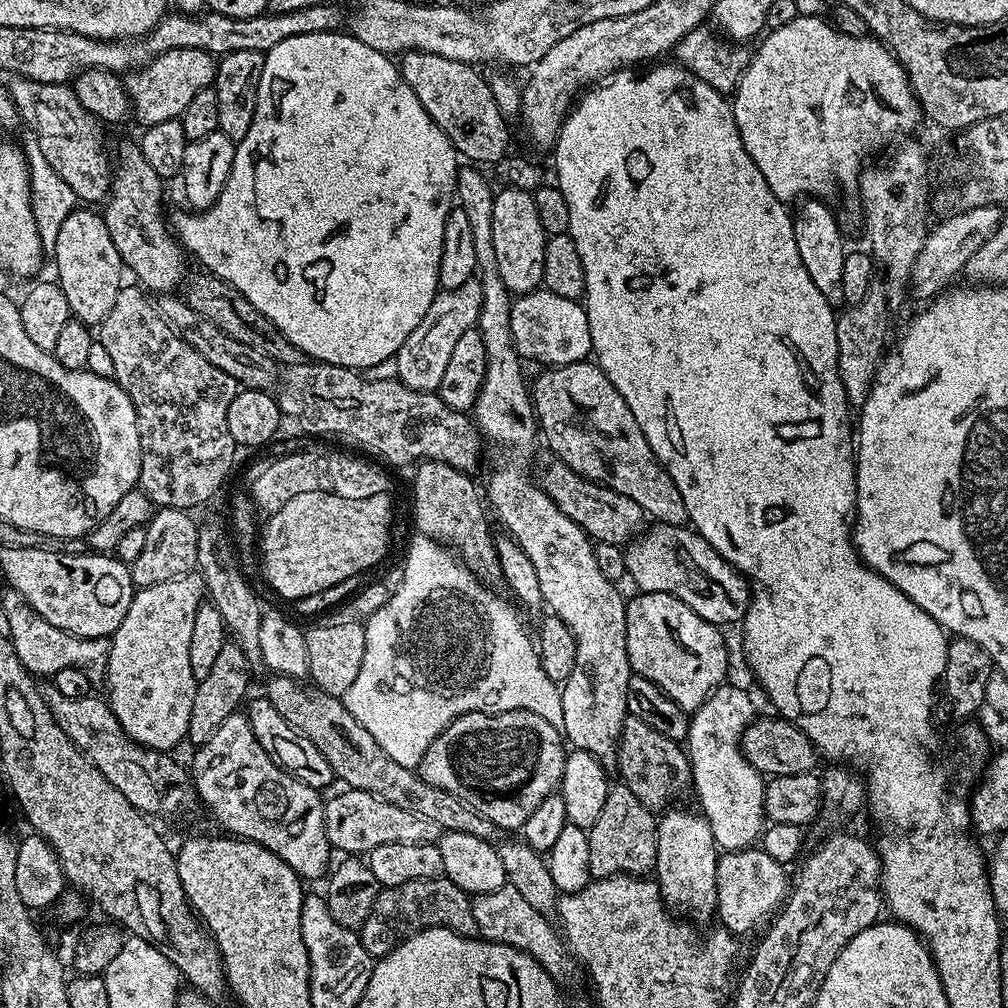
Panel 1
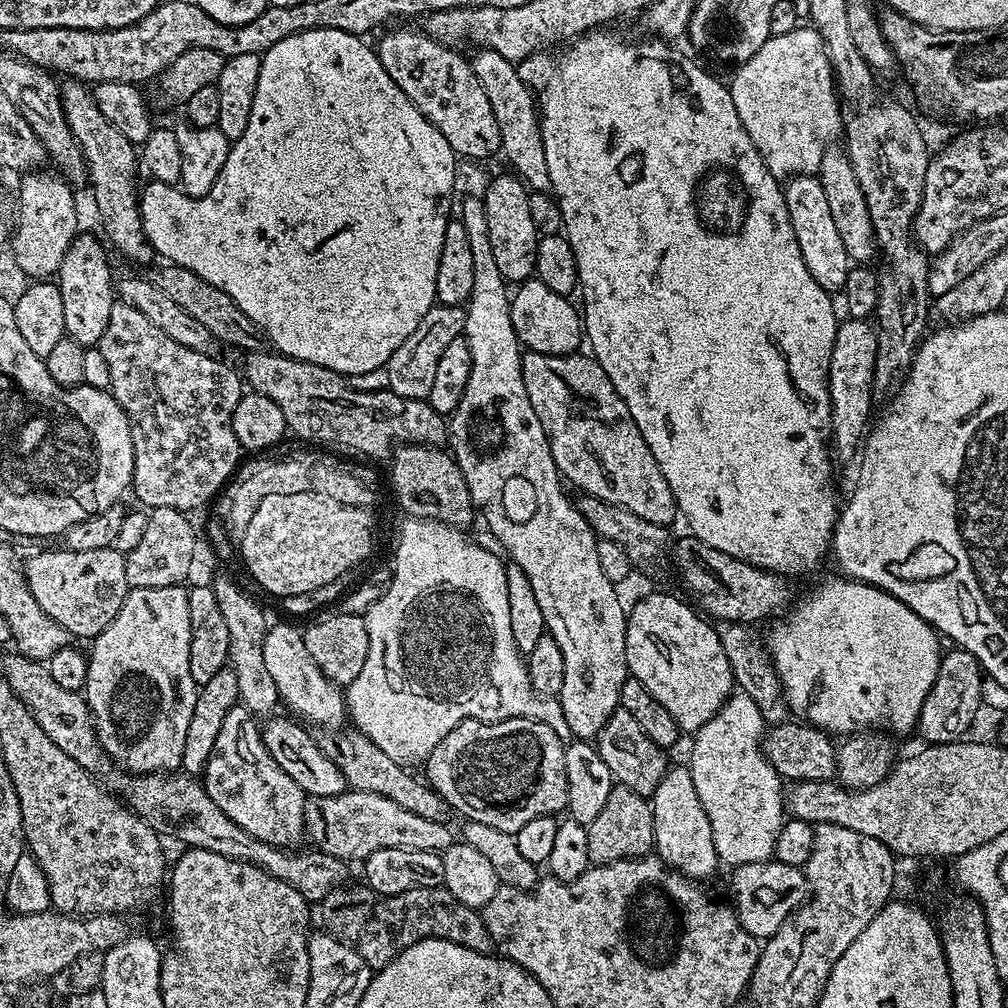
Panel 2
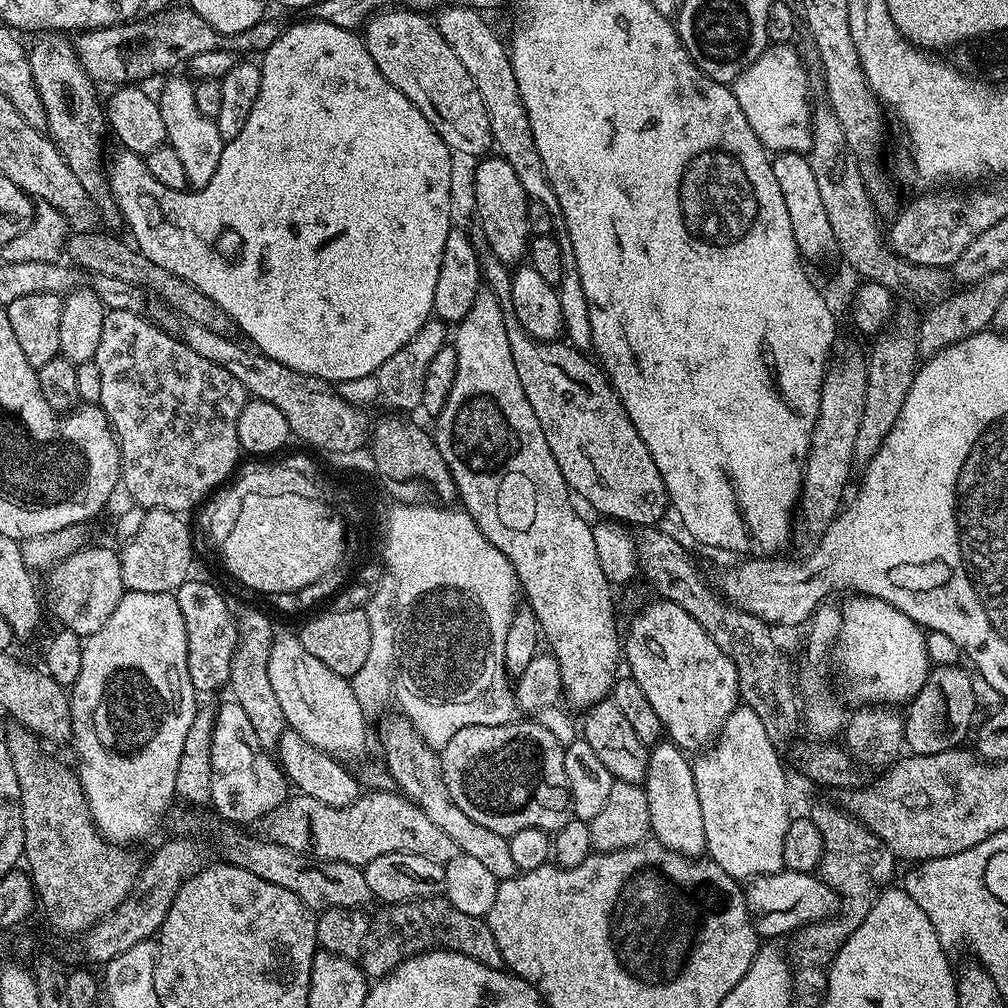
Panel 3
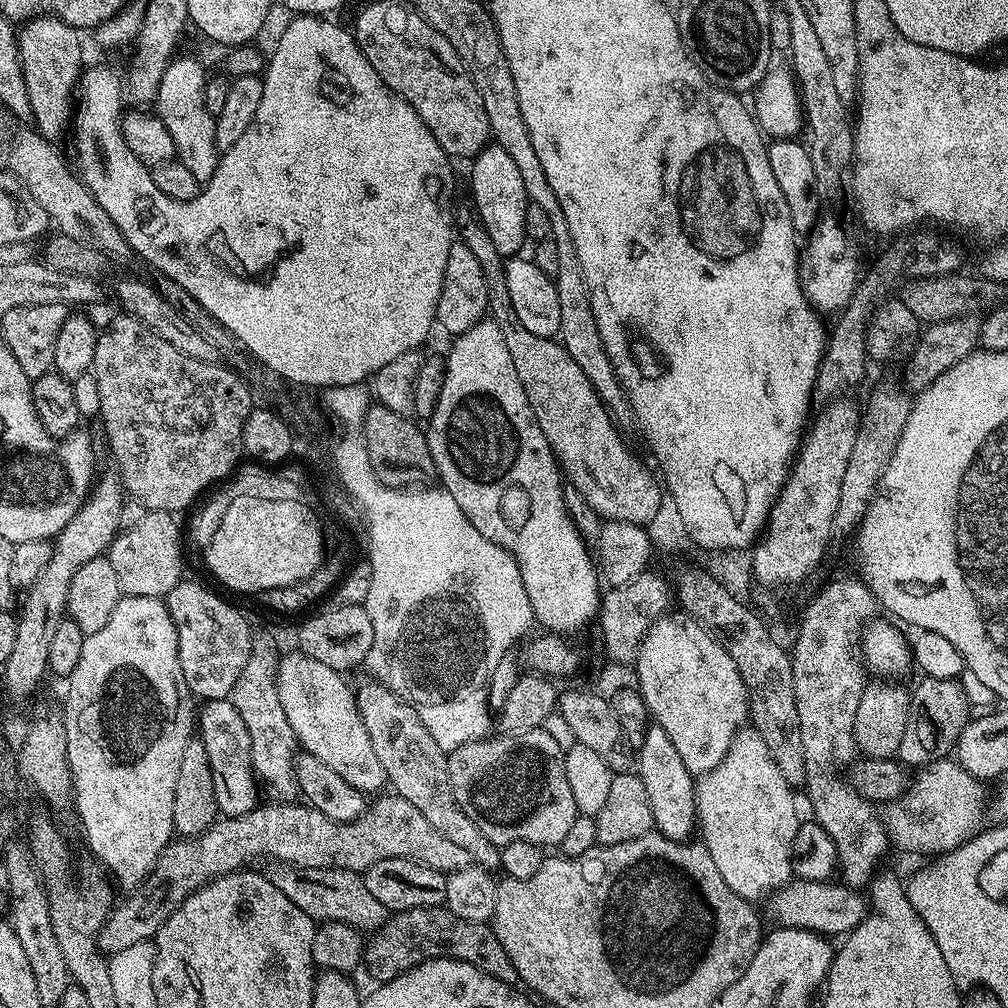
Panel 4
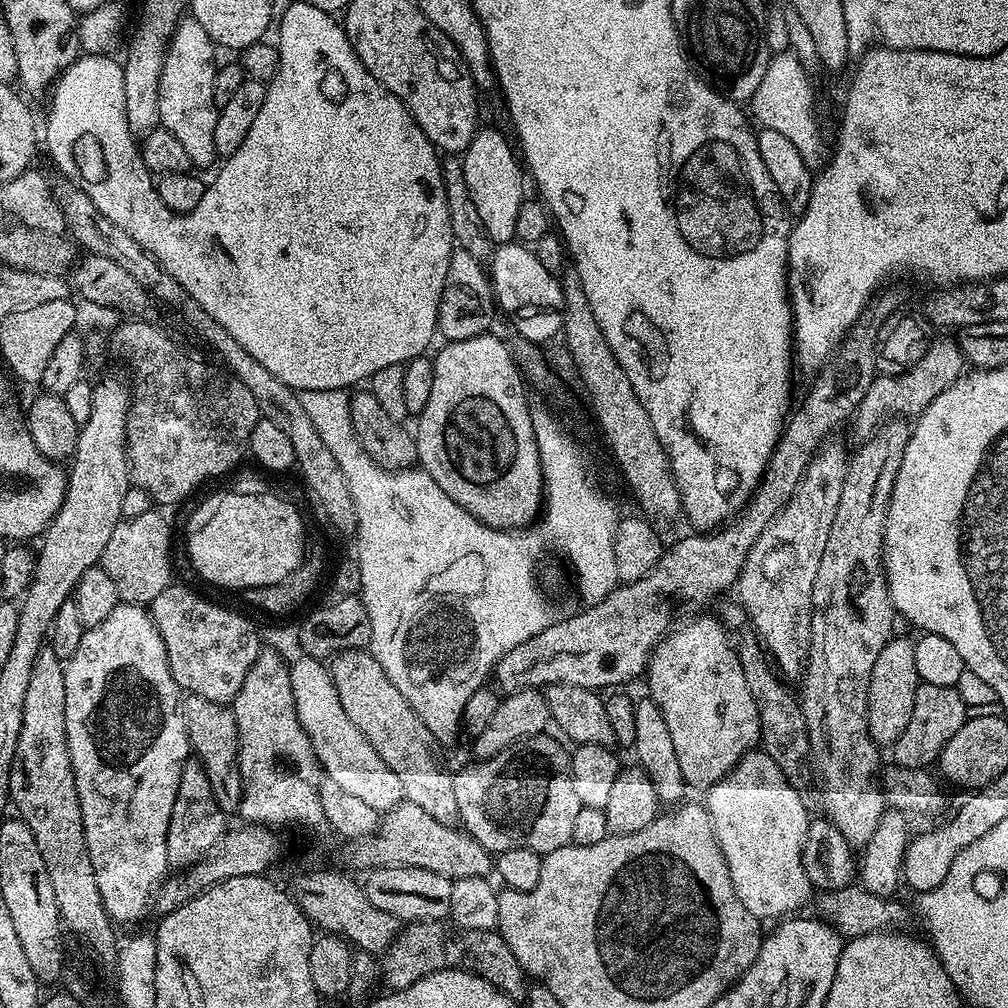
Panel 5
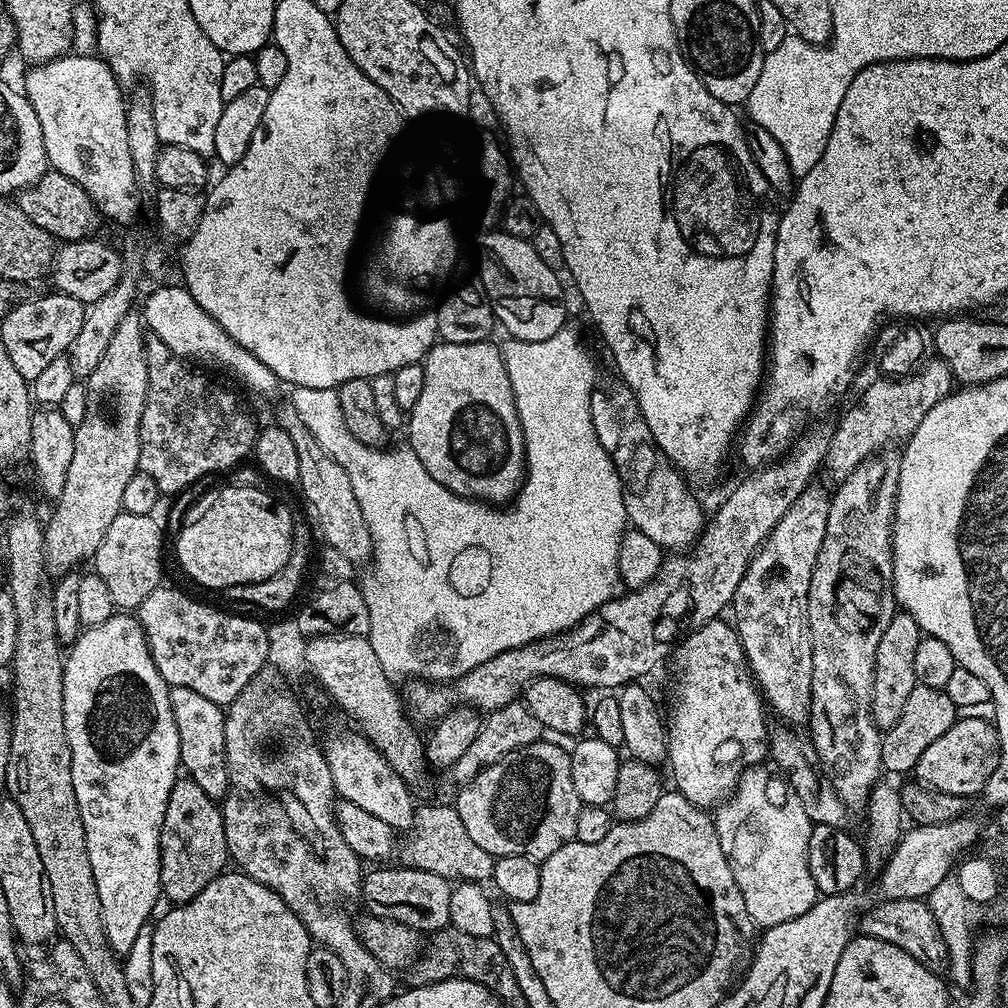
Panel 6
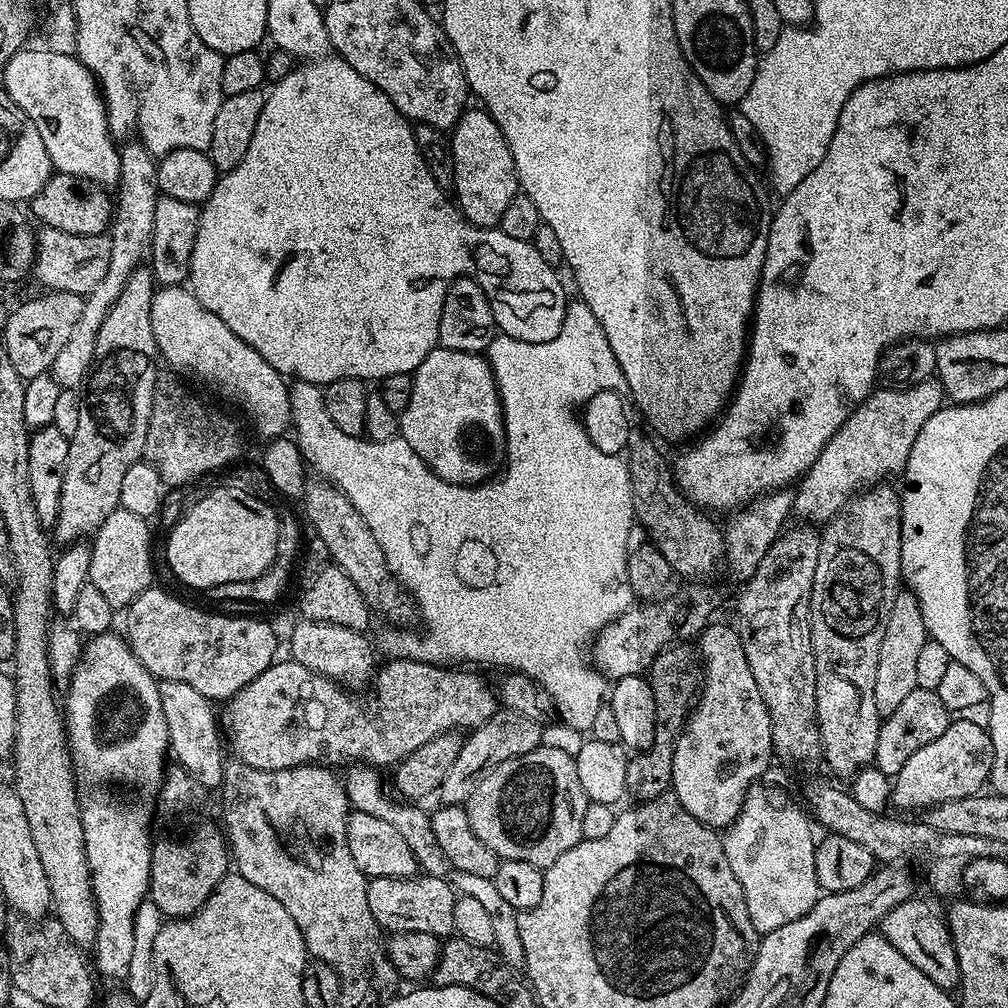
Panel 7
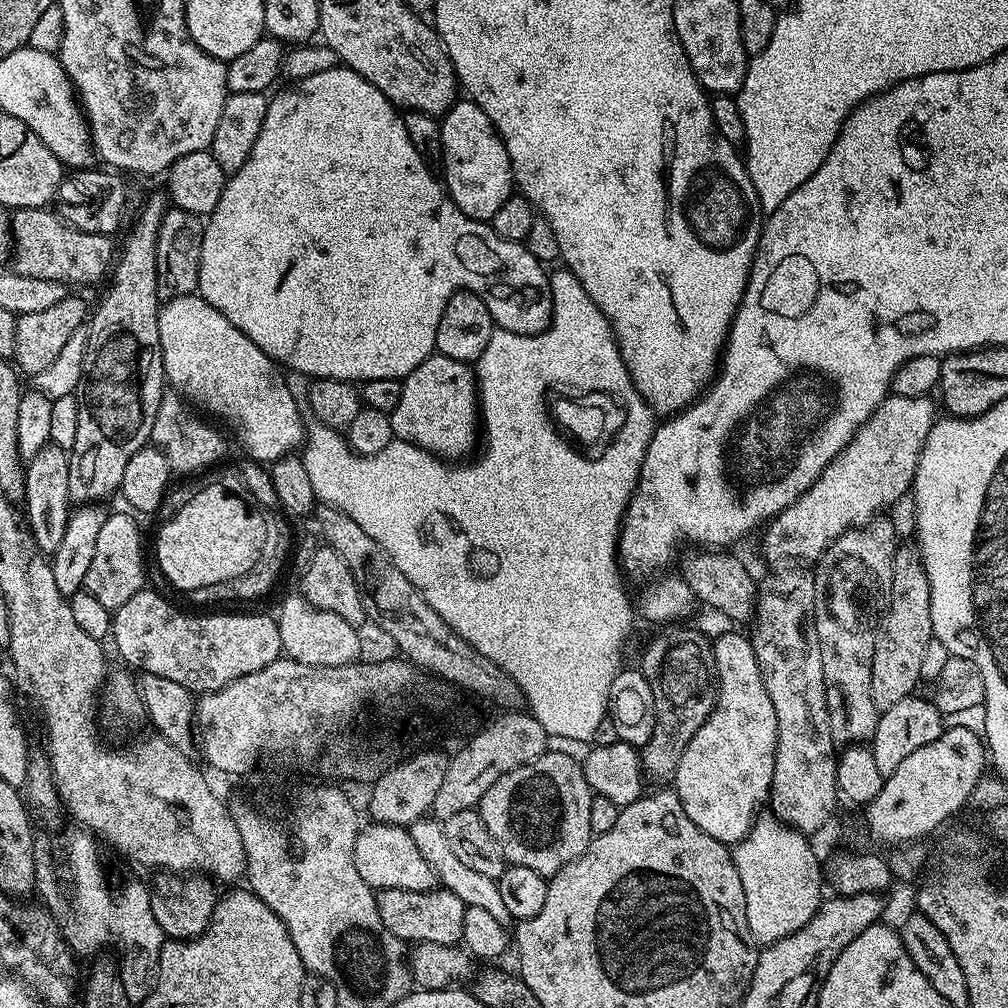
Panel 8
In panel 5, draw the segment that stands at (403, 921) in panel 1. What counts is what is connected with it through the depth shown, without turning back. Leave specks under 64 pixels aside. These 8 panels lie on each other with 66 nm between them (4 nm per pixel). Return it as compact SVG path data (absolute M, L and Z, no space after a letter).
M412 922L401 927L396 940L382 956L382 980L388 983L389 989L414 986L423 976L447 968L462 968L465 972L473 972L486 982L498 986L508 997L517 1002L526 996L526 973L520 967L518 958L514 958L514 950L506 946L499 931L466 930L455 926L440 928L436 922Z

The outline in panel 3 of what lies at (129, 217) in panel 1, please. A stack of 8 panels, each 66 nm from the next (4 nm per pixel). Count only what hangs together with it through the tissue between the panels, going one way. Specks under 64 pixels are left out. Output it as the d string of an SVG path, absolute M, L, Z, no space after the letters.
M44 34L39 37L36 45L28 48L28 61L30 62L30 74L34 74L34 86L38 86L38 98L44 107L44 124L47 135L56 143L56 148L62 154L62 158L74 170L74 178L82 182L82 190L86 190L89 201L93 205L100 207L100 212L104 215L104 220L108 224L120 224L122 217L116 208L116 199L108 190L108 177L105 165L100 165L100 124L105 123L106 112L102 107L102 100L96 97L97 85L86 74L84 67L80 65L80 60L76 57L75 47L68 44L67 39L57 38L52 34Z

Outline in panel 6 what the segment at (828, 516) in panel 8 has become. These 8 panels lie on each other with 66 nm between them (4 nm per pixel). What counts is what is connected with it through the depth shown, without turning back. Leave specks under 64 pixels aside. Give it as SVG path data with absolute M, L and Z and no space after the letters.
M939 358L927 361L919 370L903 378L879 378L860 396L853 408L844 412L840 421L835 421L826 468L836 478L849 476L863 460L868 460L889 446L903 445L918 430L922 418L938 406L954 390L950 366Z

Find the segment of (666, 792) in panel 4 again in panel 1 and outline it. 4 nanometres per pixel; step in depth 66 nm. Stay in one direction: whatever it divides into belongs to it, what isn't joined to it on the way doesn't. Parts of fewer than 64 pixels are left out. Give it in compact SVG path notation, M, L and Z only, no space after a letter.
M669 807L656 821L658 850L654 879L660 885L664 903L673 913L681 912L684 915L681 917L692 922L713 919L716 910L716 839L708 820L699 811L687 812L676 807Z

